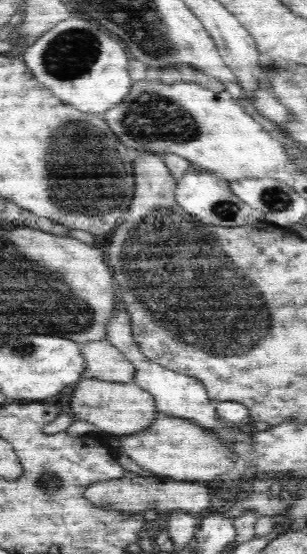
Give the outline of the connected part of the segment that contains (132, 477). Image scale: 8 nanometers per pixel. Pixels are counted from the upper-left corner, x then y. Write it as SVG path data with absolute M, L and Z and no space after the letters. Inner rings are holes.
M127 471L125 477L121 479L107 479L107 481L99 481L93 483L91 487L86 487L85 497L97 507L115 508L121 512L137 512L141 516L144 515L147 507L154 506L158 511L158 520L166 520L173 510L183 510L183 512L197 515L212 506L211 494L206 484L173 479L158 474L156 476L157 478L146 478L135 472Z

